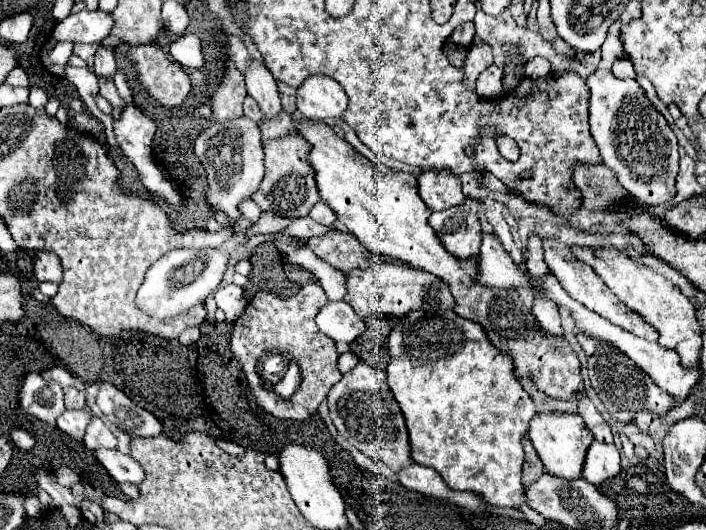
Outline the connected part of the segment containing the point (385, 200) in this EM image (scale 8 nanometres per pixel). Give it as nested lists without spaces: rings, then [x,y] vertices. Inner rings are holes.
[[[304,122],[298,132],[310,142],[310,164],[316,170],[318,190],[324,202],[332,206],[338,220],[358,242],[386,258],[402,260],[412,268],[426,270],[448,284],[454,296],[454,312],[480,324],[498,350],[504,350],[514,364],[516,378],[530,378],[540,392],[556,400],[578,404],[584,394],[580,360],[564,336],[550,336],[540,330],[534,314],[524,306],[514,288],[488,288],[478,282],[478,258],[460,260],[440,242],[436,230],[428,224],[432,210],[418,194],[418,180],[408,172],[396,172],[368,162],[344,138],[336,136],[322,122]]]

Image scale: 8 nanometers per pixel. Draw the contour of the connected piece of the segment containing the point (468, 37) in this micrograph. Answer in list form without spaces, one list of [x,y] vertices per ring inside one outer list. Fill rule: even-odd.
[[[466,22],[462,26],[458,26],[454,32],[452,32],[452,40],[458,44],[458,46],[468,46],[474,38],[474,22]]]

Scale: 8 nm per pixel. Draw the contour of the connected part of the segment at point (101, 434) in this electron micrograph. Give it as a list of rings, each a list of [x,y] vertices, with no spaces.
[[[92,418],[92,422],[86,428],[86,436],[84,436],[84,444],[90,450],[96,448],[116,448],[116,436],[104,426],[104,422],[100,418]]]

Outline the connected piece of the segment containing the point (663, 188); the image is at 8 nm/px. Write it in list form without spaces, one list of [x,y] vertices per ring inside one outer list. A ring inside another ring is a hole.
[[[596,70],[588,76],[590,86],[590,134],[600,150],[604,166],[614,170],[618,182],[640,204],[666,204],[676,194],[678,142],[666,118],[646,98],[634,80],[620,80],[612,70]]]

